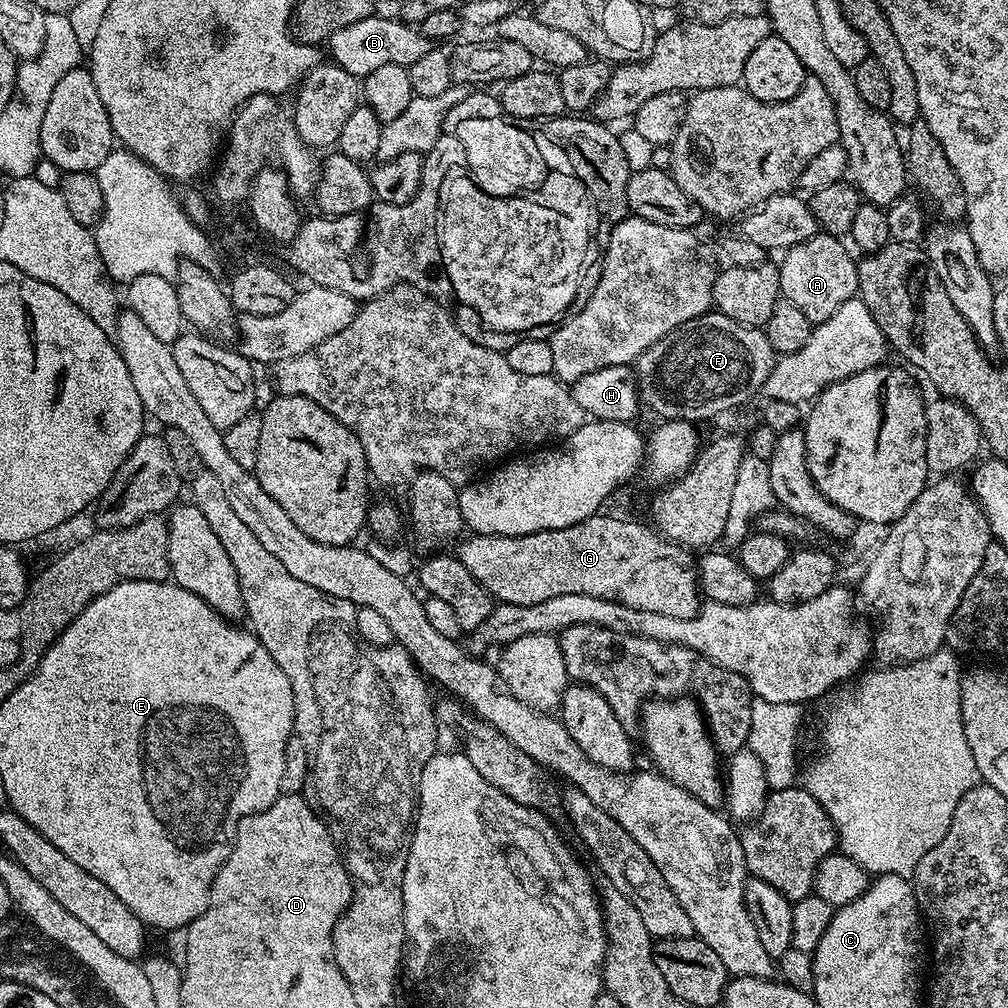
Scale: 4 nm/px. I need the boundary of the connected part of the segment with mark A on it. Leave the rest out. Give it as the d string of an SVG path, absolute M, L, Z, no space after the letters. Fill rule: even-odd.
M817 234L787 249L783 253L784 261L779 261L781 297L798 306L812 326L826 322L826 318L830 318L842 302L853 299L859 293L858 260L848 253L849 245L844 243L841 237Z

